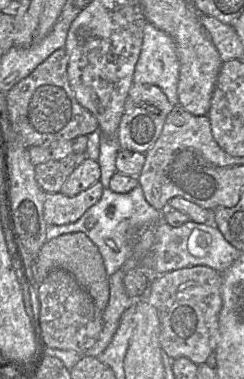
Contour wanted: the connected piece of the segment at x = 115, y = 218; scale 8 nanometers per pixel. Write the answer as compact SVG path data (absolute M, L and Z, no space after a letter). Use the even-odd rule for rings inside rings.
M140 184L126 194L115 193L108 188L103 190L100 200L90 207L76 222L66 225L48 225L46 239L49 241L68 233L82 232L86 234L98 247L104 260L106 273L110 277L120 270L124 262L133 255L132 231L138 232L138 230L143 227L155 226L155 223L161 220L162 217L165 219L165 212L158 211L146 201ZM90 217L95 218L97 222L92 229L87 229L85 224ZM106 239L113 240L117 250L109 247L106 244Z

